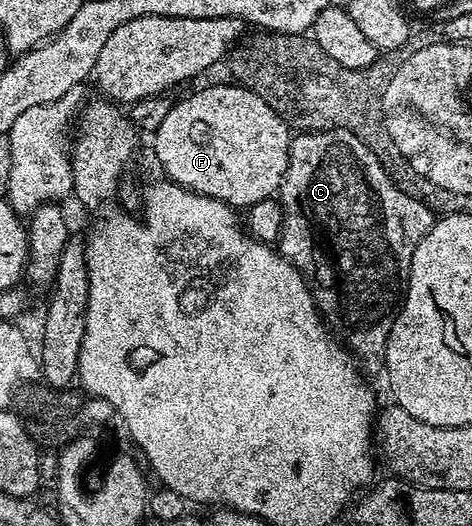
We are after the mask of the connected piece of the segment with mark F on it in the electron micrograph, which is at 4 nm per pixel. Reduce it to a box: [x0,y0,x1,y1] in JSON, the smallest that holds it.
[153,84,293,208]

